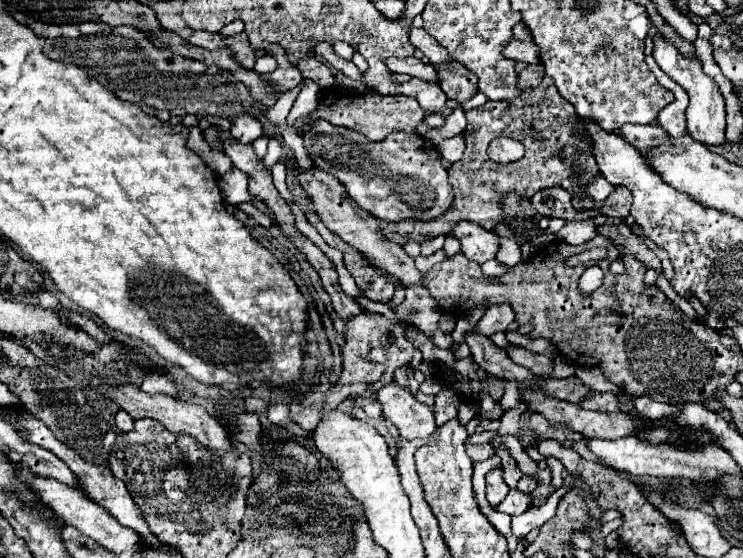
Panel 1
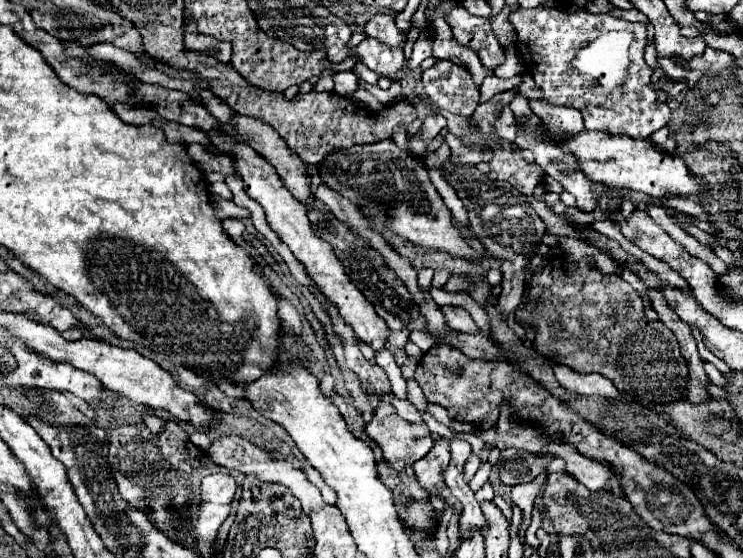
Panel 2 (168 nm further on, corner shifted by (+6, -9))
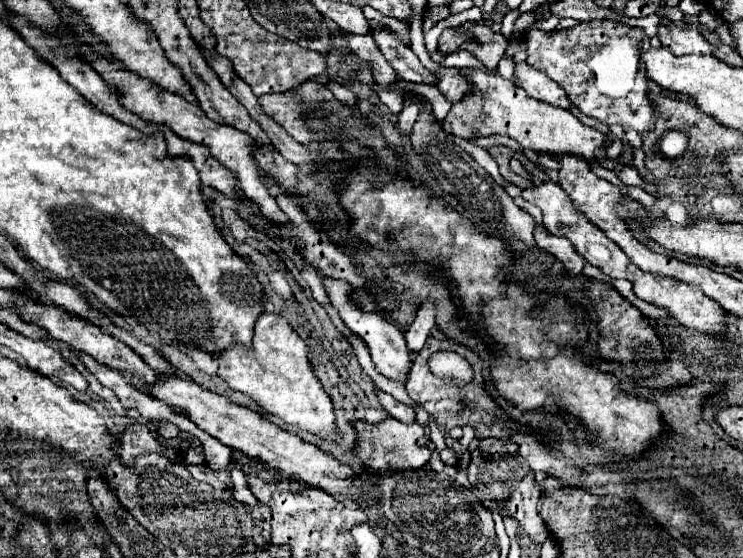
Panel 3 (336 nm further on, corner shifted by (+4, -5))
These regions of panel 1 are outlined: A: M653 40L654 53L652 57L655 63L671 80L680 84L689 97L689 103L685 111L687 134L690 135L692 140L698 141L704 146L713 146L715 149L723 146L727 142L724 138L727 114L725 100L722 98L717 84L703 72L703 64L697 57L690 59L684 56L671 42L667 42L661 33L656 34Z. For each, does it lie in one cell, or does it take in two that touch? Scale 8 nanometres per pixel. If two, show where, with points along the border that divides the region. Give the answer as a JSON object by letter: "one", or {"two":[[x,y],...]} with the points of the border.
{"A":"one"}

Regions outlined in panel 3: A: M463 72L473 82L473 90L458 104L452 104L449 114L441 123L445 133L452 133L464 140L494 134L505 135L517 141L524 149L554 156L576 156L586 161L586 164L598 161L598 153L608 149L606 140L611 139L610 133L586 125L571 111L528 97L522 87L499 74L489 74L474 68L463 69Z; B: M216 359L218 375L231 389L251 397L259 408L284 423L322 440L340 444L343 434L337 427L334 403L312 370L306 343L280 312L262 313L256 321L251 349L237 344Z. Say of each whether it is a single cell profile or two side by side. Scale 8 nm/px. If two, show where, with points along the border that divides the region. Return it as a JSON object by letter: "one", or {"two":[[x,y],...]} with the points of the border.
{"A":"one","B":"one"}

